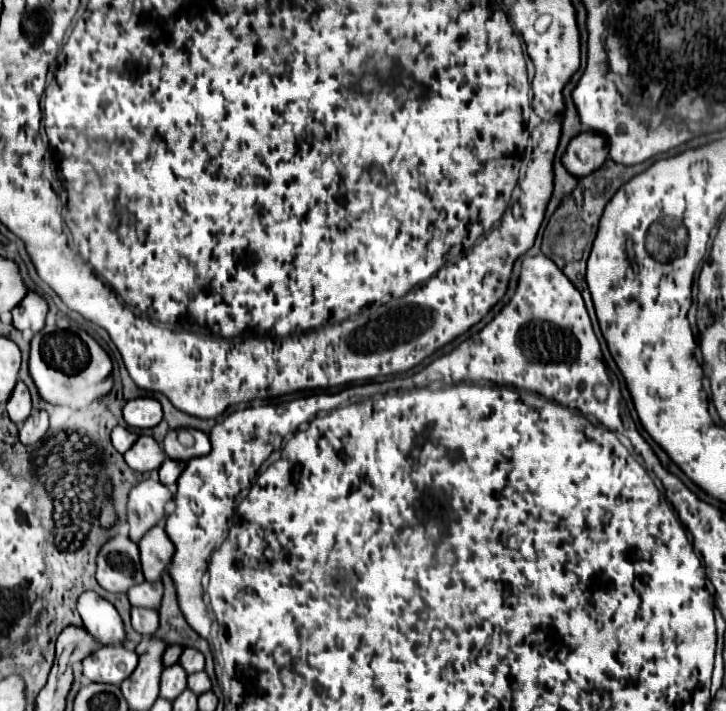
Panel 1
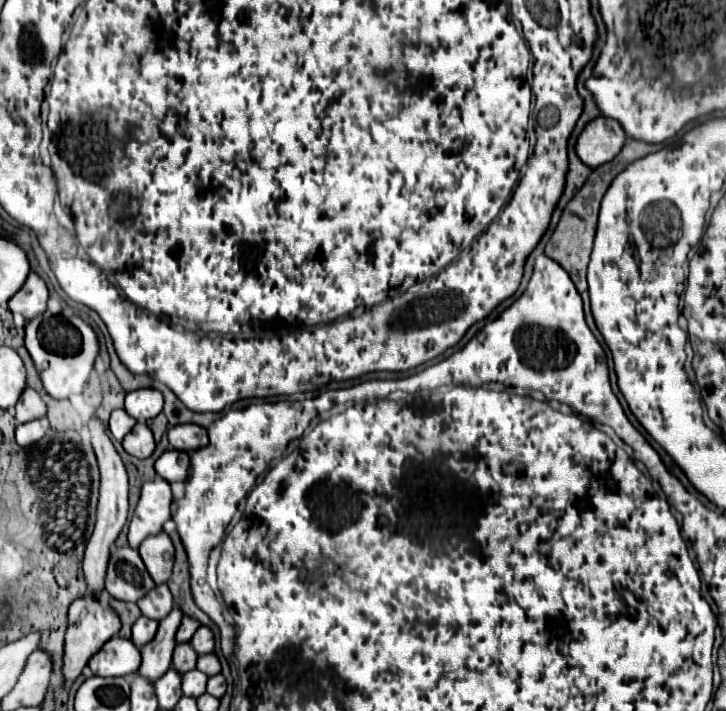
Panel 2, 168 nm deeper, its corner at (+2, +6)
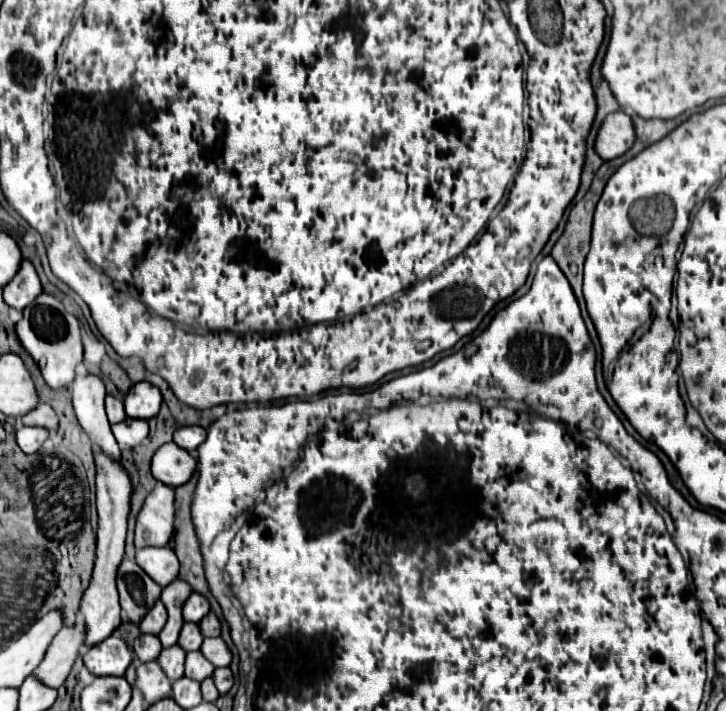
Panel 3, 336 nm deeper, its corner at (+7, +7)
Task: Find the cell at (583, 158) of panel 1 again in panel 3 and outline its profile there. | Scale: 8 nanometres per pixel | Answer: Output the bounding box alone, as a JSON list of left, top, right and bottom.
[595,110,635,160]

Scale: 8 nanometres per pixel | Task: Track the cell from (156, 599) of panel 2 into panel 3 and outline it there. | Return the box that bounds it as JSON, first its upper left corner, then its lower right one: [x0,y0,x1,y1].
[139,600,167,634]

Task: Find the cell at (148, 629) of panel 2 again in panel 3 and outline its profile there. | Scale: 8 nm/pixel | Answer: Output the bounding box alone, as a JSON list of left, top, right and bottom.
[133,634,161,662]

